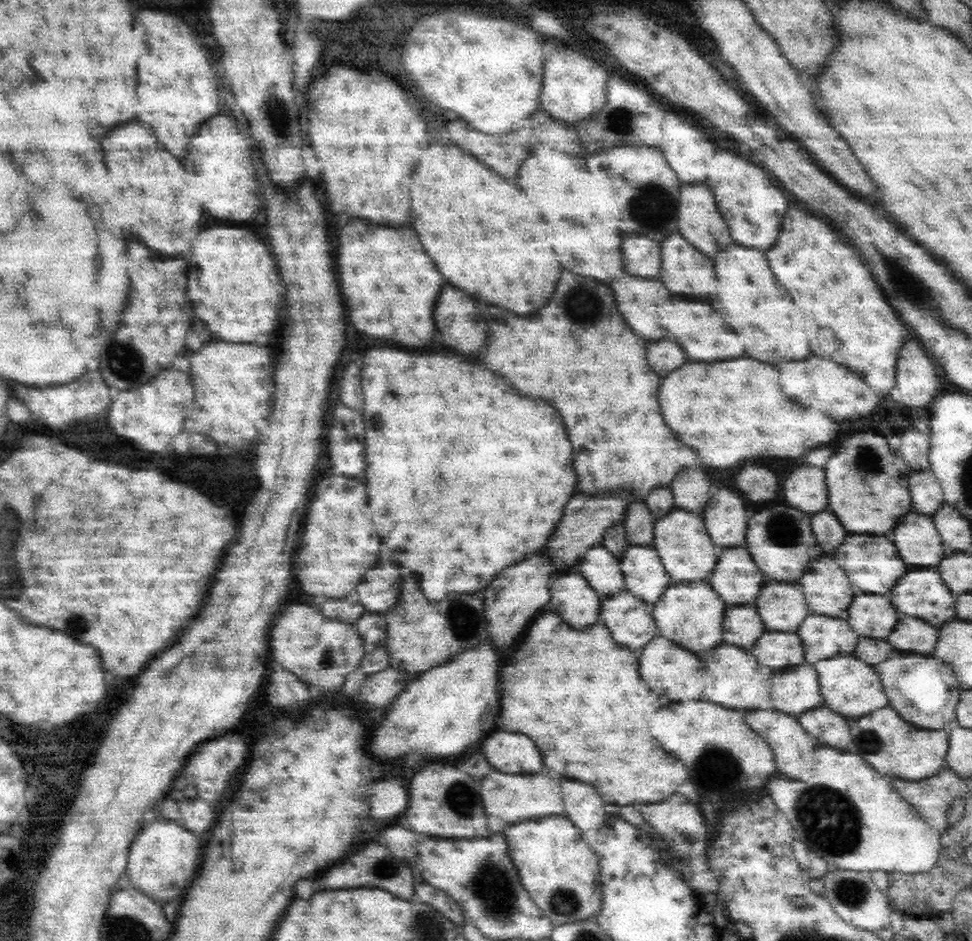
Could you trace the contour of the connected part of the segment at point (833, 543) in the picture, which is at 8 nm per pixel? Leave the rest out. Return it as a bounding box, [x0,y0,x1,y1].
[811,510,848,552]

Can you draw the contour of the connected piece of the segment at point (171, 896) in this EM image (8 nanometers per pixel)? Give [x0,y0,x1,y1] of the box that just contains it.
[125,818,202,902]

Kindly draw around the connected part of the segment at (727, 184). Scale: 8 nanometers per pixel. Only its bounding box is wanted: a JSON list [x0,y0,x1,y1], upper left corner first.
[704,150,788,250]

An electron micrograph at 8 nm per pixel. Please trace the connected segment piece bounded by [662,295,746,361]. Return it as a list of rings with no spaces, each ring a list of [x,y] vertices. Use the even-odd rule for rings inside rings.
[[[676,295],[674,312],[670,312],[670,318],[666,318],[666,322],[662,322],[662,326],[666,326],[670,332],[674,332],[674,328],[678,330],[678,338],[682,338],[682,346],[686,348],[686,352],[692,360],[746,358],[746,346],[742,346],[742,338],[738,338],[738,334],[734,334],[734,330],[730,330],[730,326],[722,326],[722,318],[718,320],[718,314],[714,314],[714,310],[710,310],[710,306],[702,306],[702,302],[698,302],[698,298],[684,298],[684,296]]]

